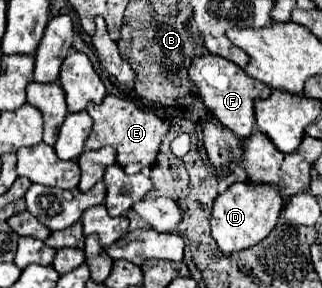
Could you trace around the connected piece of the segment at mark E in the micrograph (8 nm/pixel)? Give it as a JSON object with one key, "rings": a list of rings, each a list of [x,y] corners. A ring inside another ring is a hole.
{"rings":[[[106,95],[100,105],[88,105],[86,111],[94,119],[94,127],[86,141],[86,149],[100,149],[100,147],[112,145],[118,151],[116,161],[124,167],[124,171],[128,175],[140,173],[142,169],[154,165],[160,143],[170,129],[168,121],[162,121],[154,113],[146,113],[146,111],[138,109],[134,103],[120,99],[116,95]]]}

